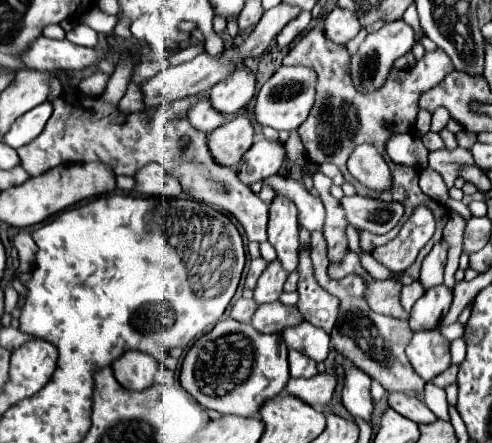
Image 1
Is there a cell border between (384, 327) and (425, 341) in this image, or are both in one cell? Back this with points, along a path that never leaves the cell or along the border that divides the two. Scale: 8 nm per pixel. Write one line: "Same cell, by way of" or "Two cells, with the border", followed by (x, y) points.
Two cells, with the border (414, 333), (411, 343), (406, 349), (406, 355), (413, 370), (426, 383)

